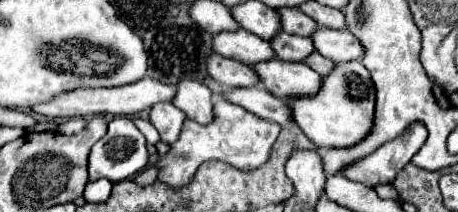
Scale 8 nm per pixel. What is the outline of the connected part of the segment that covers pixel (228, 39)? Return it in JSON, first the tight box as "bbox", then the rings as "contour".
{"bbox":[213,29,275,67],"contour":[[[239,29],[235,33],[215,35],[213,51],[223,57],[231,57],[245,65],[251,65],[251,67],[257,63],[275,59],[275,51],[271,49],[269,41],[263,41],[261,37],[255,37],[253,33],[249,33],[245,29]]]}

